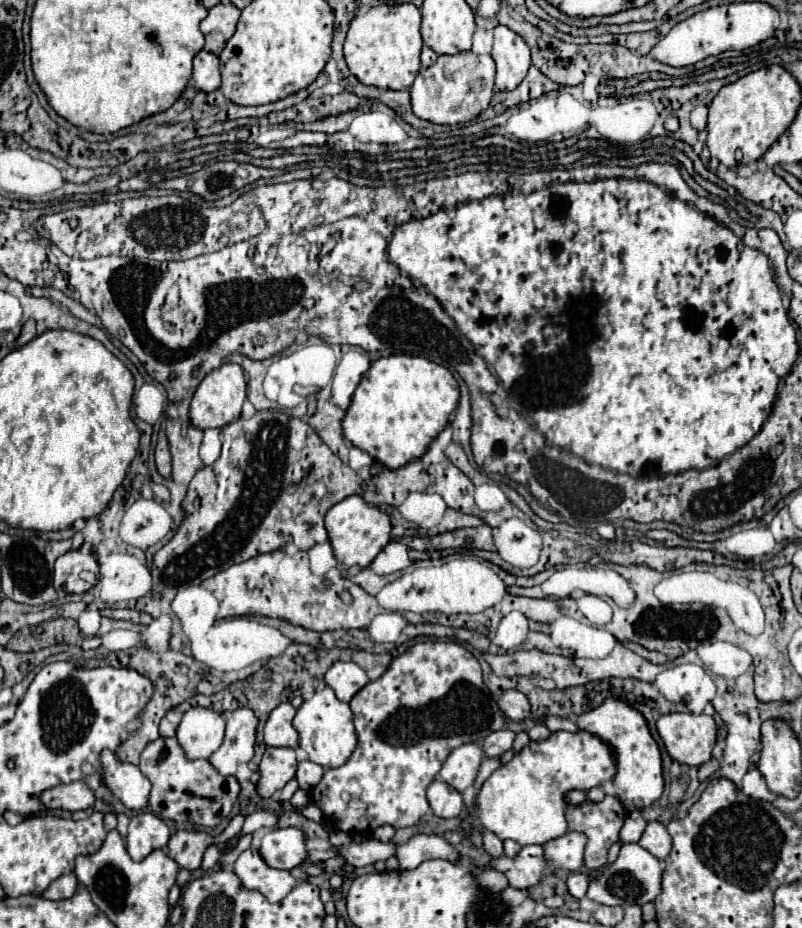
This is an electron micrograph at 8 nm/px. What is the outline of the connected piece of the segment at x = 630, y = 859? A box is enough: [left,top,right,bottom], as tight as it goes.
[587,844,661,908]

